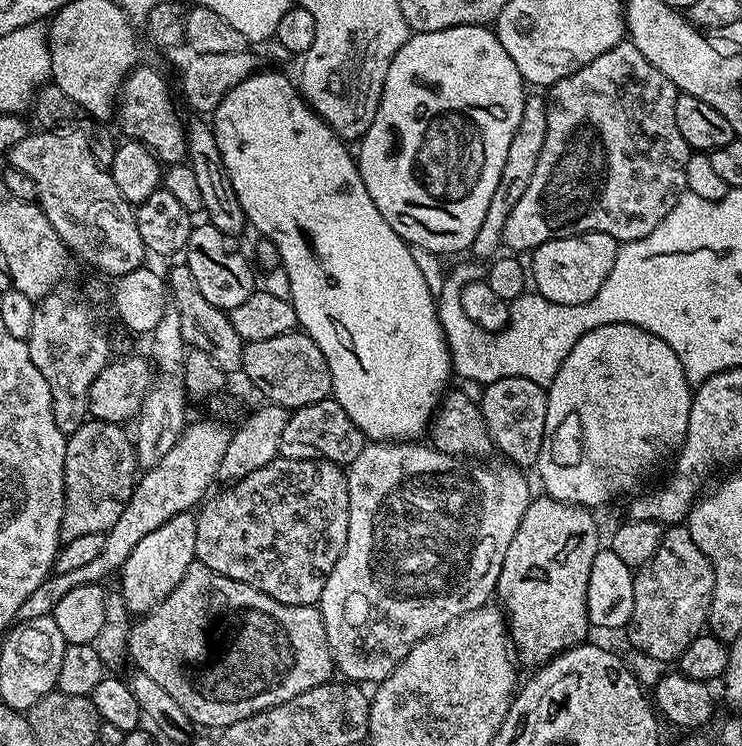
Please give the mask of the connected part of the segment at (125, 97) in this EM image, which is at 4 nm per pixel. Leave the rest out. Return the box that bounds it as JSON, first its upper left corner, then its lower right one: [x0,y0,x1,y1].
[118,66,188,165]

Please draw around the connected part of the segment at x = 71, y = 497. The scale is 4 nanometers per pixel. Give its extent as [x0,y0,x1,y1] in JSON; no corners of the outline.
[60,420,138,541]

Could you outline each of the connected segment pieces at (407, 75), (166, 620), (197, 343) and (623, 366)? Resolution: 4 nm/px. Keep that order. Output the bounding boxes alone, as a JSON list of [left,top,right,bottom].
[[358,24,526,254],[128,562,334,730],[166,262,246,374],[534,324,693,510]]

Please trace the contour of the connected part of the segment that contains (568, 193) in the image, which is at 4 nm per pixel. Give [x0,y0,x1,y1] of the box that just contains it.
[502,58,690,253]

